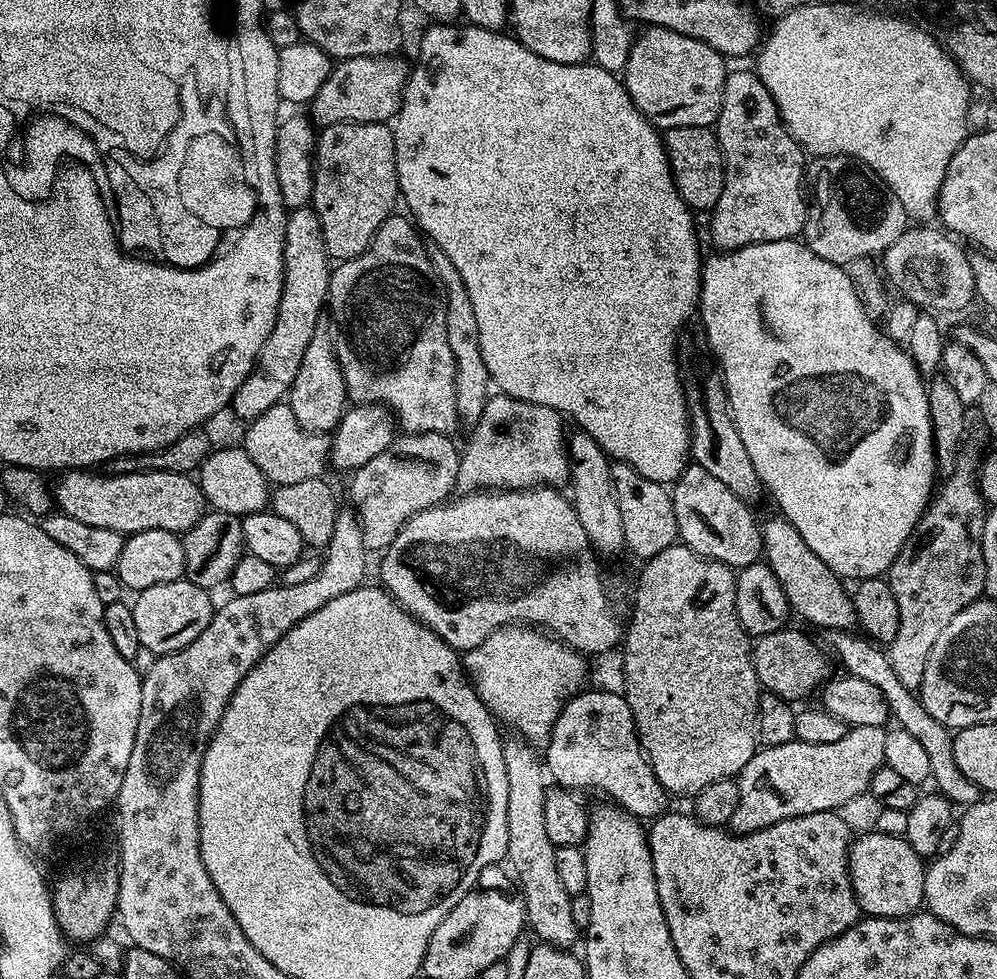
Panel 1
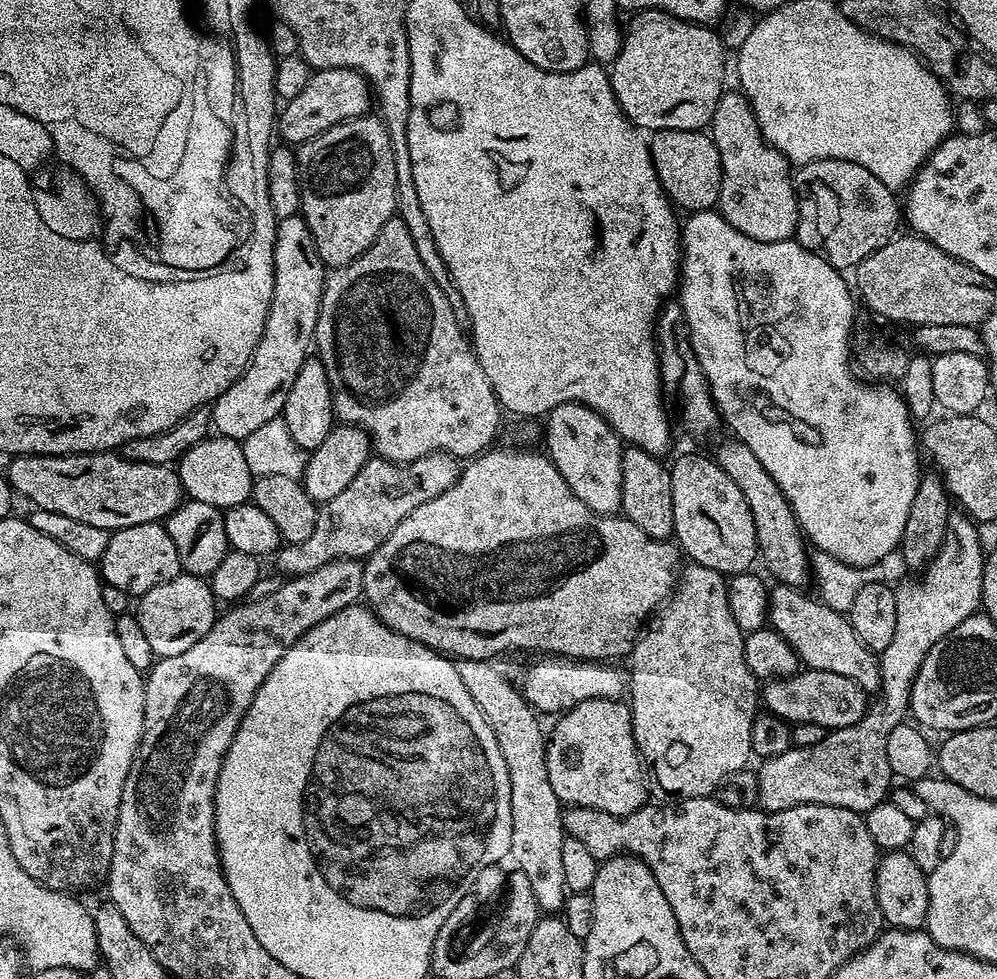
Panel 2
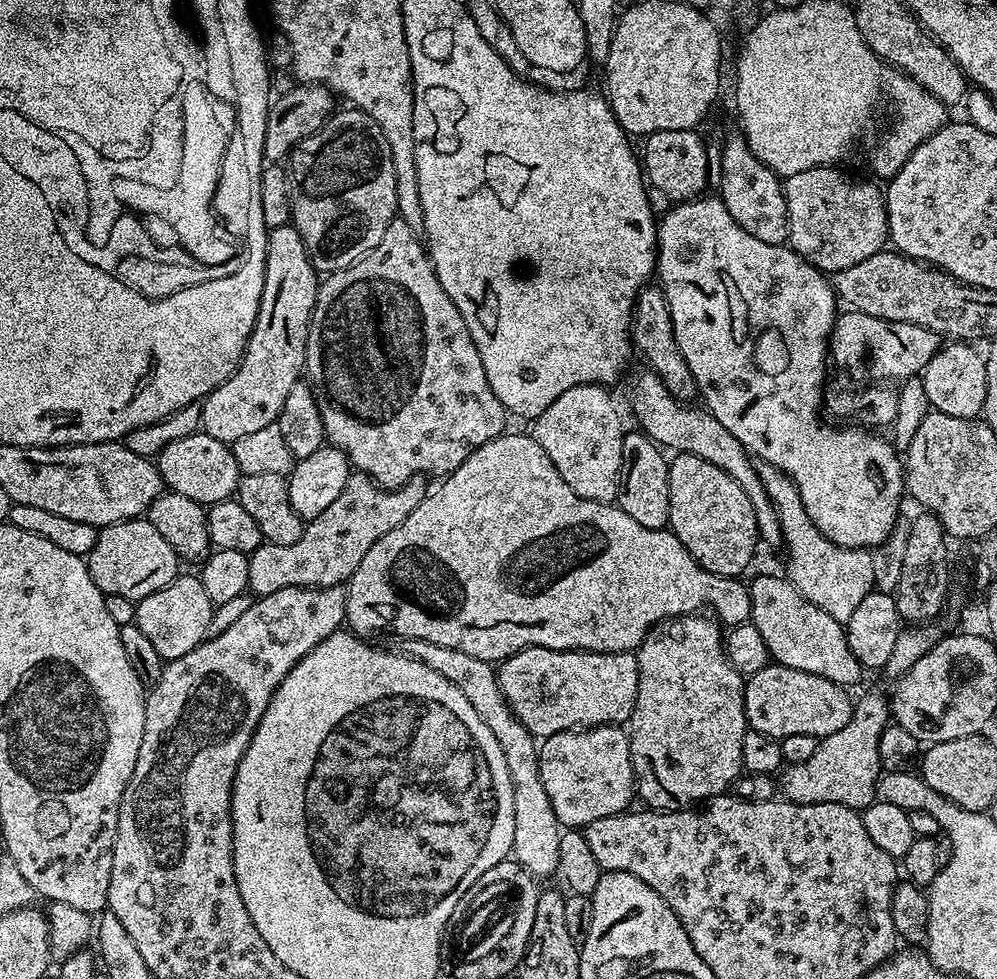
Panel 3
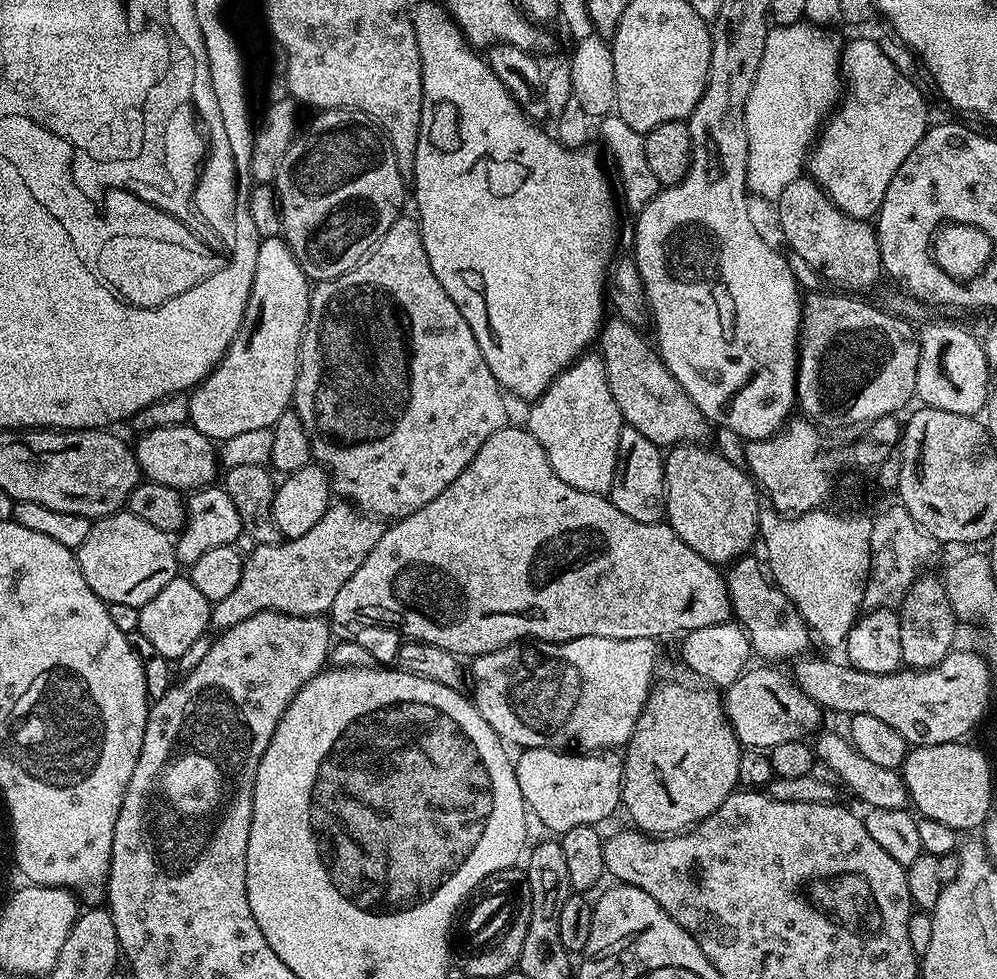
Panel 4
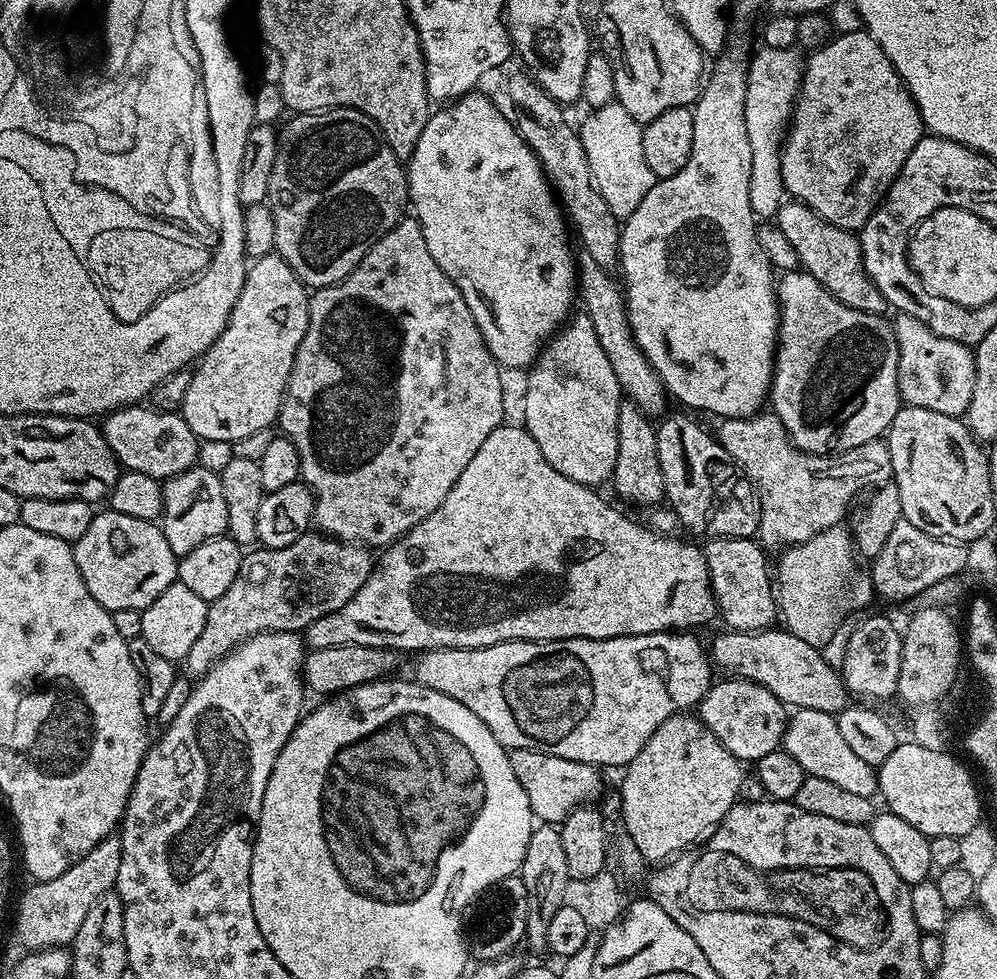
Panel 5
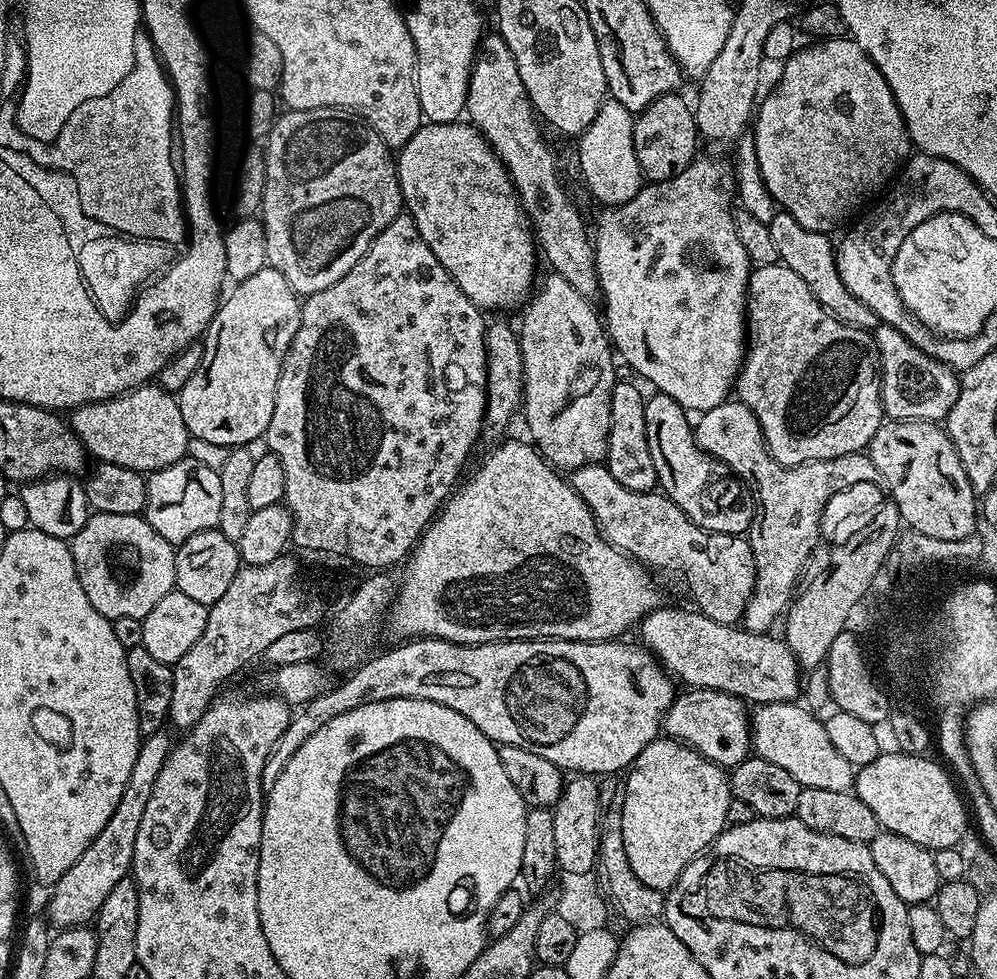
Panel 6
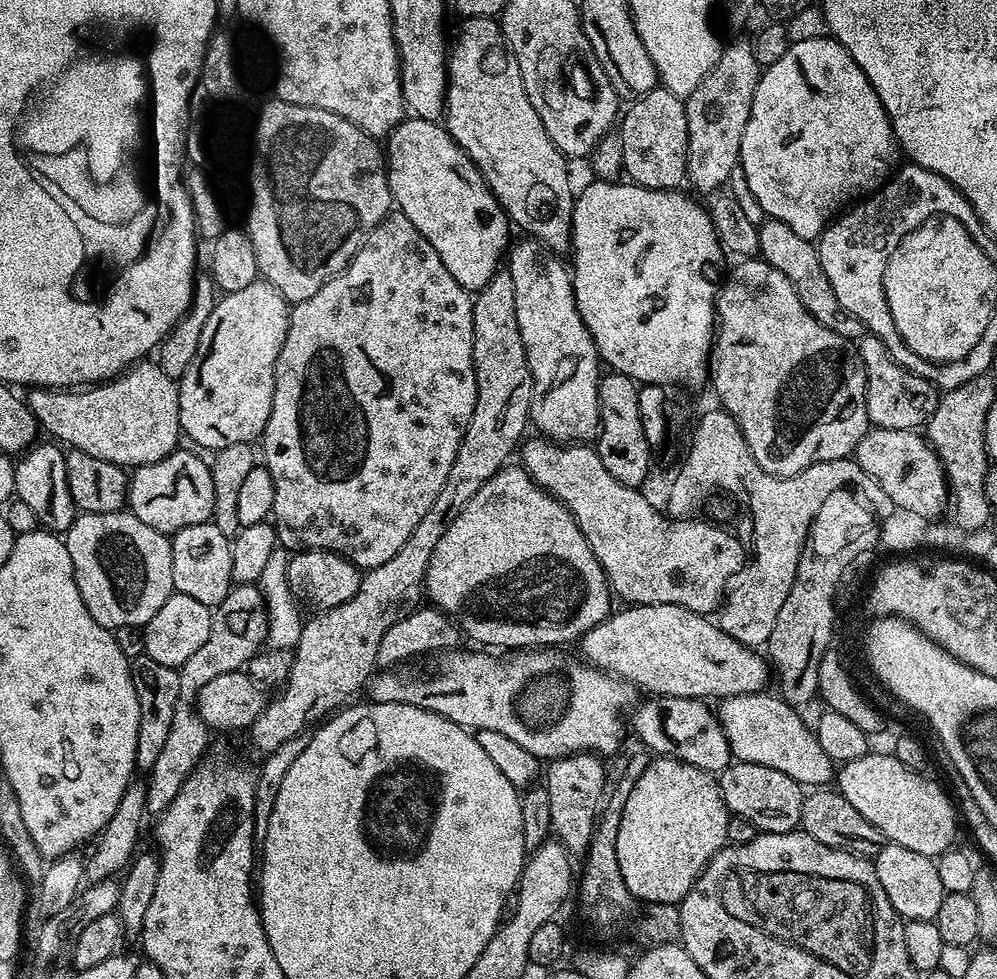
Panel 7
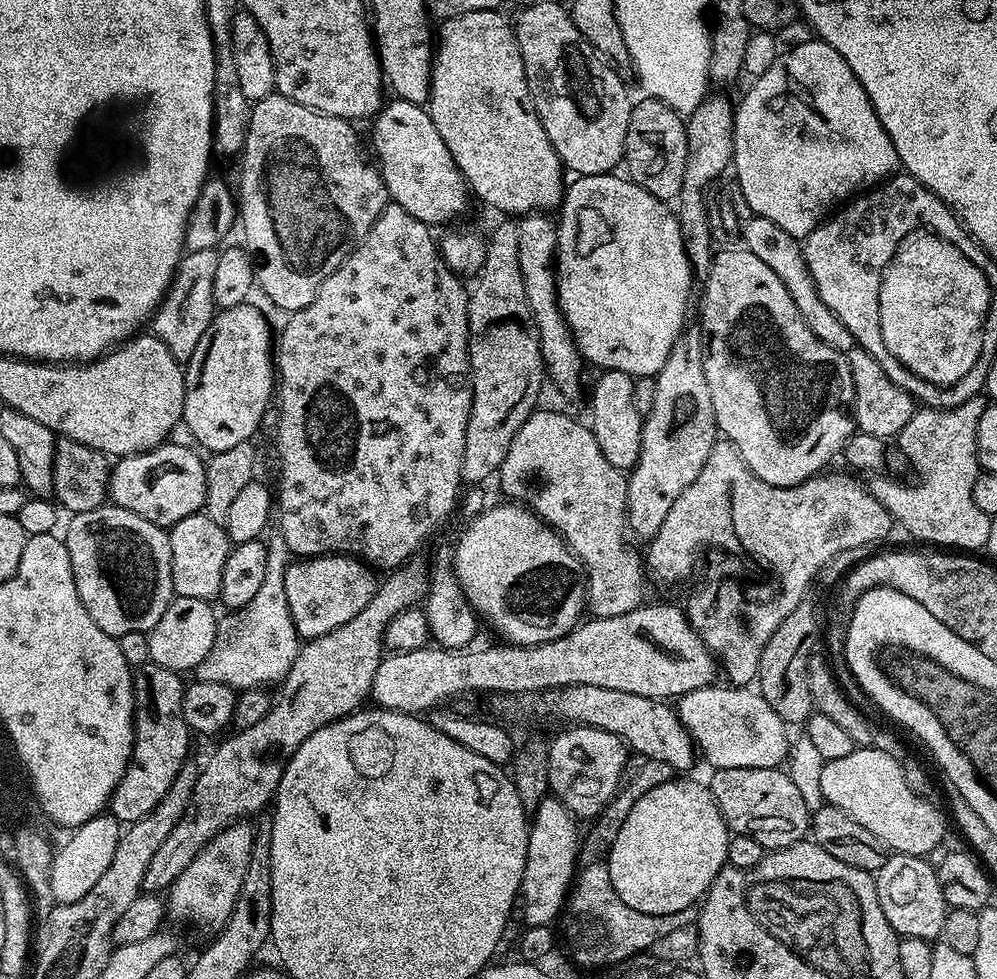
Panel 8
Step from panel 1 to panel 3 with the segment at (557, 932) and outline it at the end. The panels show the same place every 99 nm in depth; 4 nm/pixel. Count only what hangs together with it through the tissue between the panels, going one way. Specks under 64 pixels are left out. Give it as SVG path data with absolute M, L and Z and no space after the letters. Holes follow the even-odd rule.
M405 639L403 644L403 651L407 655L426 666L430 666L430 670L438 670L438 674L442 674L442 678L446 678L446 682L454 682L454 686L458 686L458 690L462 690L462 694L466 694L466 702L470 702L470 706L474 706L478 718L482 718L482 722L486 722L486 726L490 726L490 734L494 734L494 738L498 738L498 746L502 746L502 754L506 758L506 770L510 770L510 782L514 790L514 842L512 843L511 855L516 863L523 866L532 876L537 878L555 877L557 875L558 842L560 841L562 825L554 814L554 808L550 806L550 798L546 795L546 788L542 786L540 749L537 737L533 736L530 730L526 730L526 726L522 726L522 722L510 710L510 706L500 689L497 669L487 660L474 658L474 654L462 654L462 650L454 650L450 646L438 646L434 642L409 639Z

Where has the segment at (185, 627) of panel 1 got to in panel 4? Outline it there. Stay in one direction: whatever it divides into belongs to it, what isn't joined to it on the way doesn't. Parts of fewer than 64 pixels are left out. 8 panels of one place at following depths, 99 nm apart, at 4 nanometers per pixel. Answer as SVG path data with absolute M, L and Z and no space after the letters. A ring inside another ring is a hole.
M177 574L173 580L166 582L150 602L140 607L139 631L152 643L168 661L175 662L179 656L190 650L190 645L209 631L212 622L212 604L194 586L187 575Z

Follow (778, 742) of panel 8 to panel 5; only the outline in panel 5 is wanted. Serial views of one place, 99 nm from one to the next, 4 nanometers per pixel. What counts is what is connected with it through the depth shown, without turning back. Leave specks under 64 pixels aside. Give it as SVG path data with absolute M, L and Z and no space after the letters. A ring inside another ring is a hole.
M805 708L795 709L784 729L782 748L783 751L792 755L794 762L798 762L798 766L802 766L802 770L809 776L826 778L826 782L835 782L837 786L842 786L842 790L851 790L854 794L862 794L869 798L877 795L877 769L873 765L862 762L862 758L858 758L858 754L854 754L854 750L850 750L850 746L846 746L846 742L842 742L842 733L838 730L838 722L831 712L806 710Z

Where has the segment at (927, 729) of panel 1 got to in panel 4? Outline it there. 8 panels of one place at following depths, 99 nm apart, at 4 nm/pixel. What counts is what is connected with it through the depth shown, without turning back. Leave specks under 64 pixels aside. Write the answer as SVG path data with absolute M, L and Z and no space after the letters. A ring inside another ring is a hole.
M745 554L740 559L733 560L727 569L726 579L732 603L732 615L736 623L741 624L746 630L752 643L753 653L764 659L761 661L795 661L809 651L809 627L800 616L799 610L793 606L790 598L776 584L770 582L769 577L762 571L760 560L759 562L752 557L752 554Z

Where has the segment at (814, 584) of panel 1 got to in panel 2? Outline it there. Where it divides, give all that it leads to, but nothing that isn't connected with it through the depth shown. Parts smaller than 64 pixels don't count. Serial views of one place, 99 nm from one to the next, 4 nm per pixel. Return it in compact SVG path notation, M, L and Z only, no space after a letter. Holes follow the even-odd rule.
M735 438L727 439L717 448L714 459L720 469L734 478L738 490L742 490L742 498L746 498L746 506L750 506L759 559L762 564L764 560L765 566L772 571L773 581L789 584L791 588L804 586L810 580L810 548L790 502L782 494L778 482L770 478L766 466L758 462L754 450L750 450L746 442Z

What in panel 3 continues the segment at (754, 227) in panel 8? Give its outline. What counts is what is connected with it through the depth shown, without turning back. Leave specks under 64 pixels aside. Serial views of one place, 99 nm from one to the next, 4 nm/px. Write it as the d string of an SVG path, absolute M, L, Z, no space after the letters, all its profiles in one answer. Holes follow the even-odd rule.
M821 166L811 168L810 170L802 170L802 174L794 174L787 177L783 181L784 197L786 198L786 214L788 215L788 239L793 252L797 252L802 259L813 264L815 268L819 268L825 274L833 274L838 271L845 271L848 267L858 266L860 262L865 262L866 258L871 255L876 255L879 252L885 251L886 245L889 243L890 237L888 234L888 205L886 203L885 193L876 184L867 184L864 180L851 180L844 172L839 172L839 167L836 166Z

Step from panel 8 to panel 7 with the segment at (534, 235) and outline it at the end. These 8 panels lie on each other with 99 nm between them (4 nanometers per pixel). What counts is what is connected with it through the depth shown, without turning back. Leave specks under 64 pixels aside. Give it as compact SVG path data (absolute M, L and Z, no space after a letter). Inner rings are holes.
M520 238L520 240L511 245L510 259L507 261L506 270L510 274L510 278L514 282L514 310L518 314L518 334L522 334L522 346L526 350L526 358L530 366L530 374L532 375L532 405L528 411L531 423L536 424L536 428L541 437L557 442L592 442L595 441L600 430L600 399L598 398L598 386L600 385L600 377L602 375L602 361L600 351L596 349L594 338L590 334L590 330L586 326L586 322L582 318L582 314L576 305L576 295L572 289L572 277L569 269L564 268L564 264L557 253L551 252L545 244L541 244L538 240L531 238Z

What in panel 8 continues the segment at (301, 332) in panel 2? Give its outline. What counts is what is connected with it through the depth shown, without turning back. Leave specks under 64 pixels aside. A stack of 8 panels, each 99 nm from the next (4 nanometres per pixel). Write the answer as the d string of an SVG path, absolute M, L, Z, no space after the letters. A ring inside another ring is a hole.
M249 302L239 304L233 308L225 308L217 311L212 317L210 326L206 326L206 334L202 334L202 338L198 341L198 346L194 349L194 354L186 362L184 368L184 415L182 421L188 427L193 441L200 443L201 449L208 448L209 453L221 452L222 450L230 450L230 446L238 446L239 444L247 444L253 439L252 435L260 428L260 423L264 420L264 411L268 408L268 399L274 396L274 332L268 329L268 320L254 306L255 303Z

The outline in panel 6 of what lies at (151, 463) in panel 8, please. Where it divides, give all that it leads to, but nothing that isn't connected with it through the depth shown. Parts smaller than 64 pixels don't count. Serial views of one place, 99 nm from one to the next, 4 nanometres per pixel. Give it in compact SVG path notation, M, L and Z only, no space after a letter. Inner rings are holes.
M185 458L170 466L160 468L147 477L146 506L143 517L166 542L178 546L202 530L218 525L218 514L222 514L222 482L219 471L204 466L202 462Z

